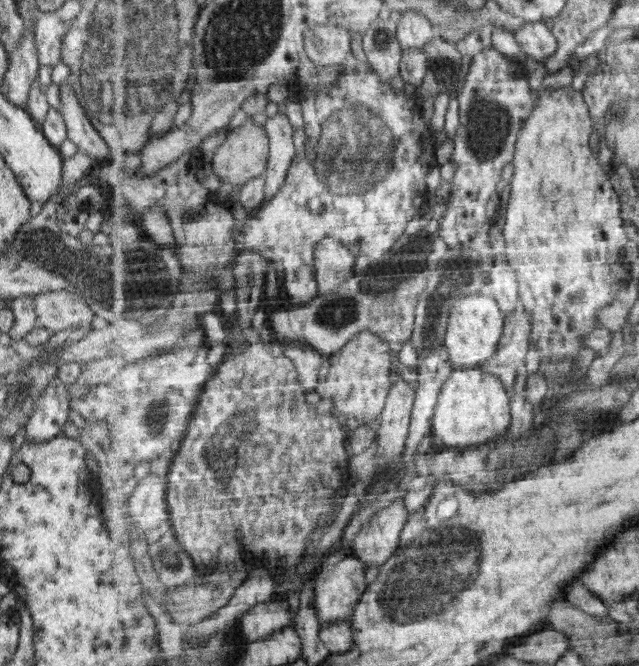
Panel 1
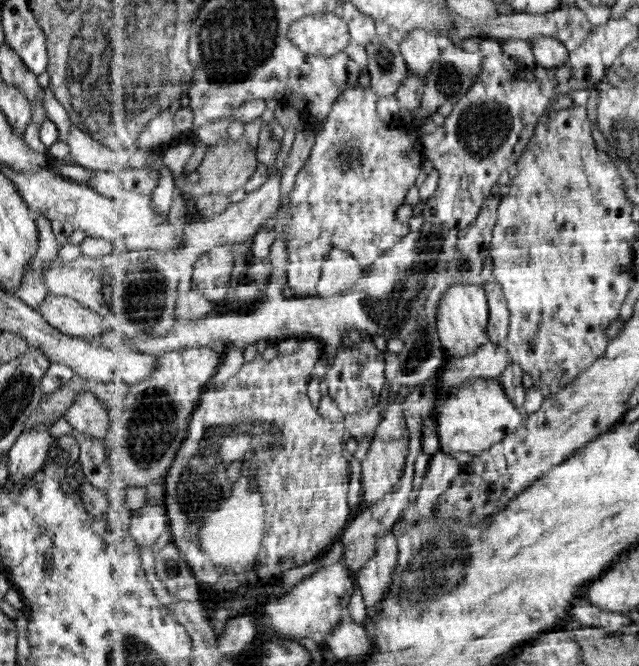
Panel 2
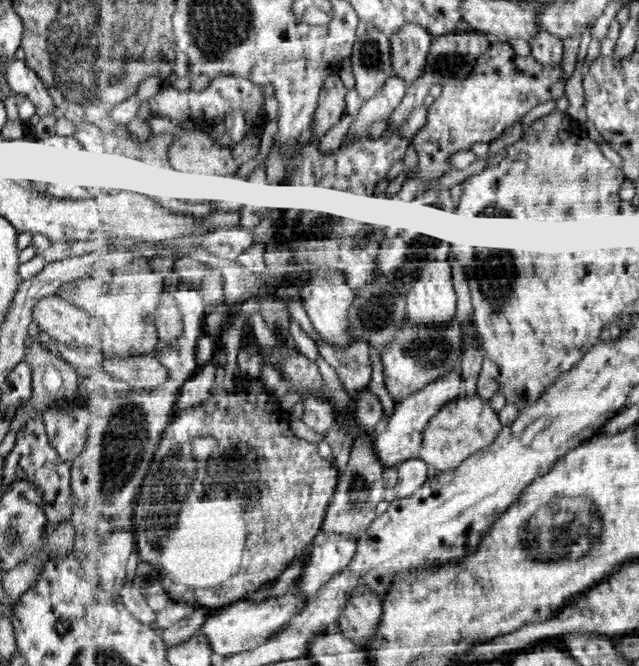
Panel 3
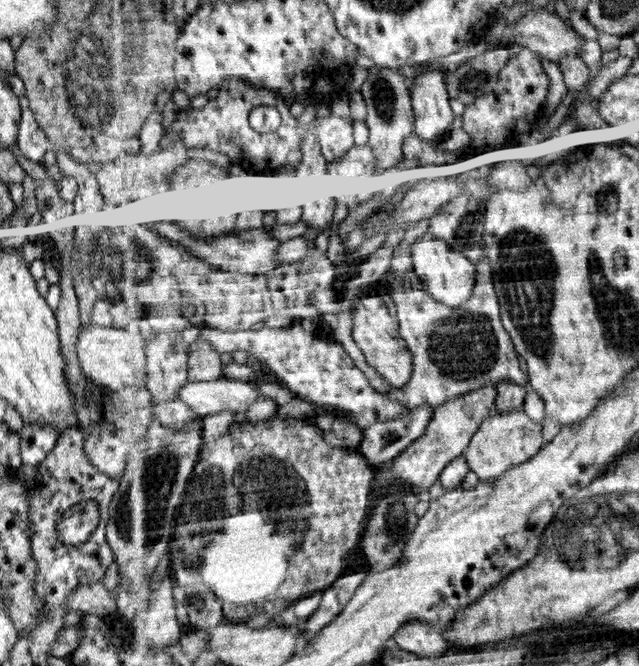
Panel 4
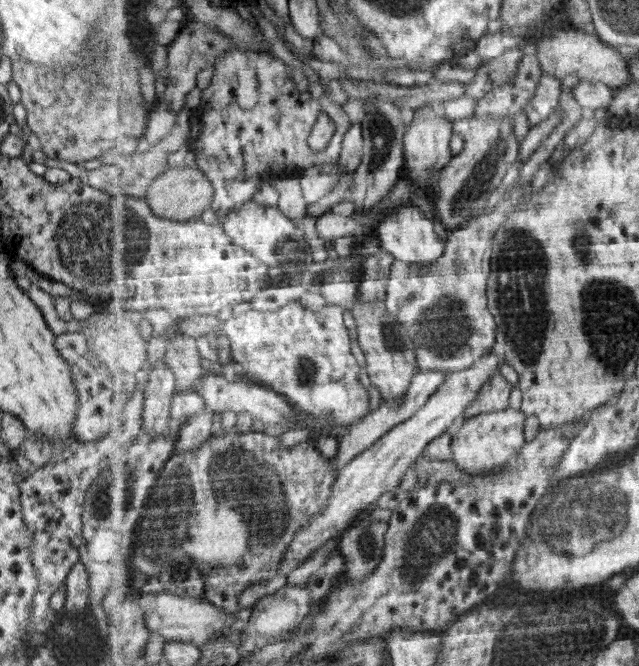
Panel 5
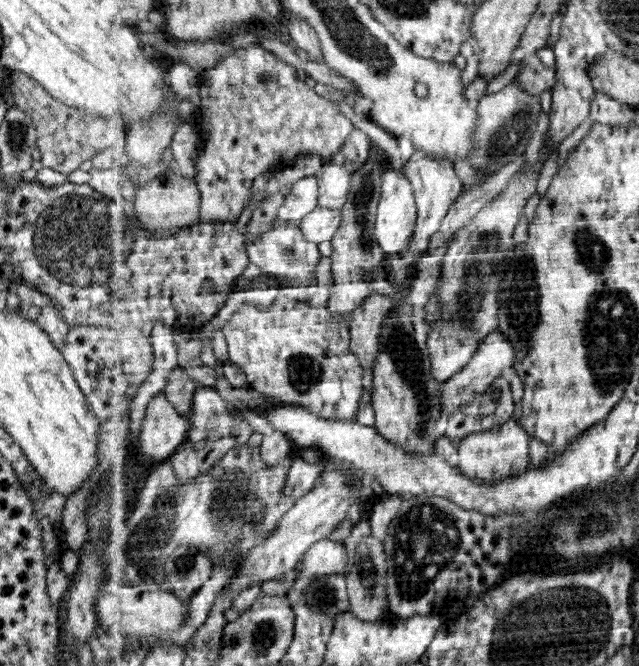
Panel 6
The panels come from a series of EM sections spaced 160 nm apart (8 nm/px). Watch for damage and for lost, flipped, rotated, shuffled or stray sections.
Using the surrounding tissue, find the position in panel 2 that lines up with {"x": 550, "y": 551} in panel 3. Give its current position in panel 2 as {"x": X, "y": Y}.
{"x": 576, "y": 541}

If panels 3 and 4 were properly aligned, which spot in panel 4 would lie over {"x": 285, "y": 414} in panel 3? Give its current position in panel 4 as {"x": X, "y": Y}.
{"x": 323, "y": 416}

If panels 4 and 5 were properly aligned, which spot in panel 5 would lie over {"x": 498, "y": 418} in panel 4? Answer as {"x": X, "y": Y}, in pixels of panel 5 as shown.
{"x": 480, "y": 402}

